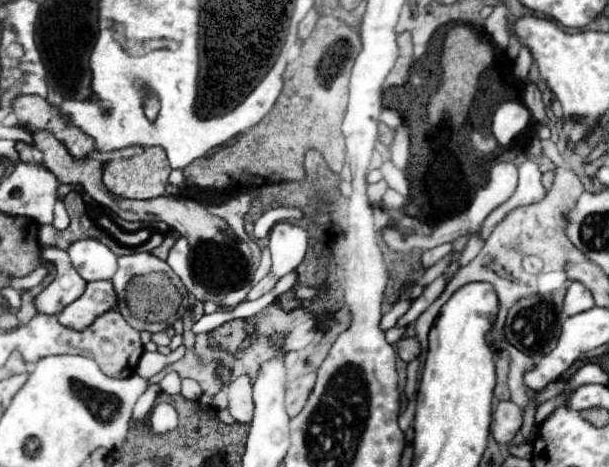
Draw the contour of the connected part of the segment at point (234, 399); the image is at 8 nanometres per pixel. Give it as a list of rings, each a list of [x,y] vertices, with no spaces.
[[[237,376],[227,386],[229,394],[229,414],[237,422],[249,422],[253,416],[253,396],[251,396],[251,378],[249,376]]]

